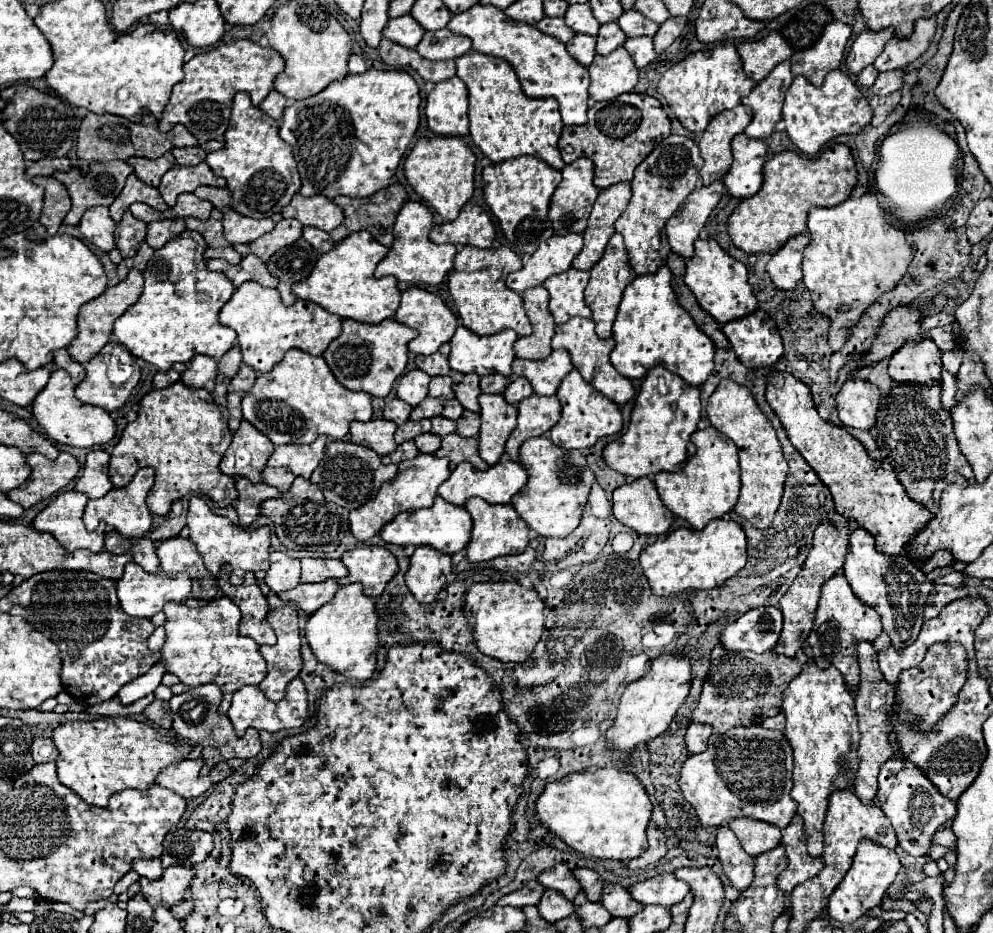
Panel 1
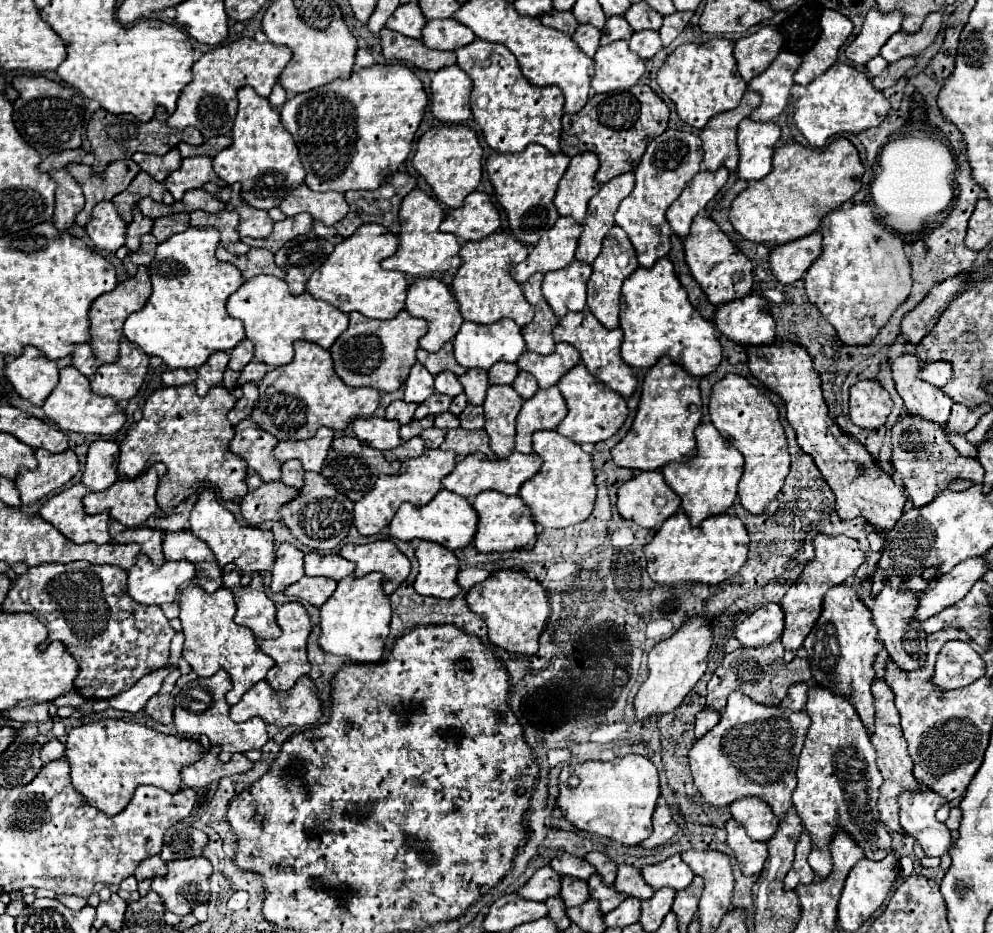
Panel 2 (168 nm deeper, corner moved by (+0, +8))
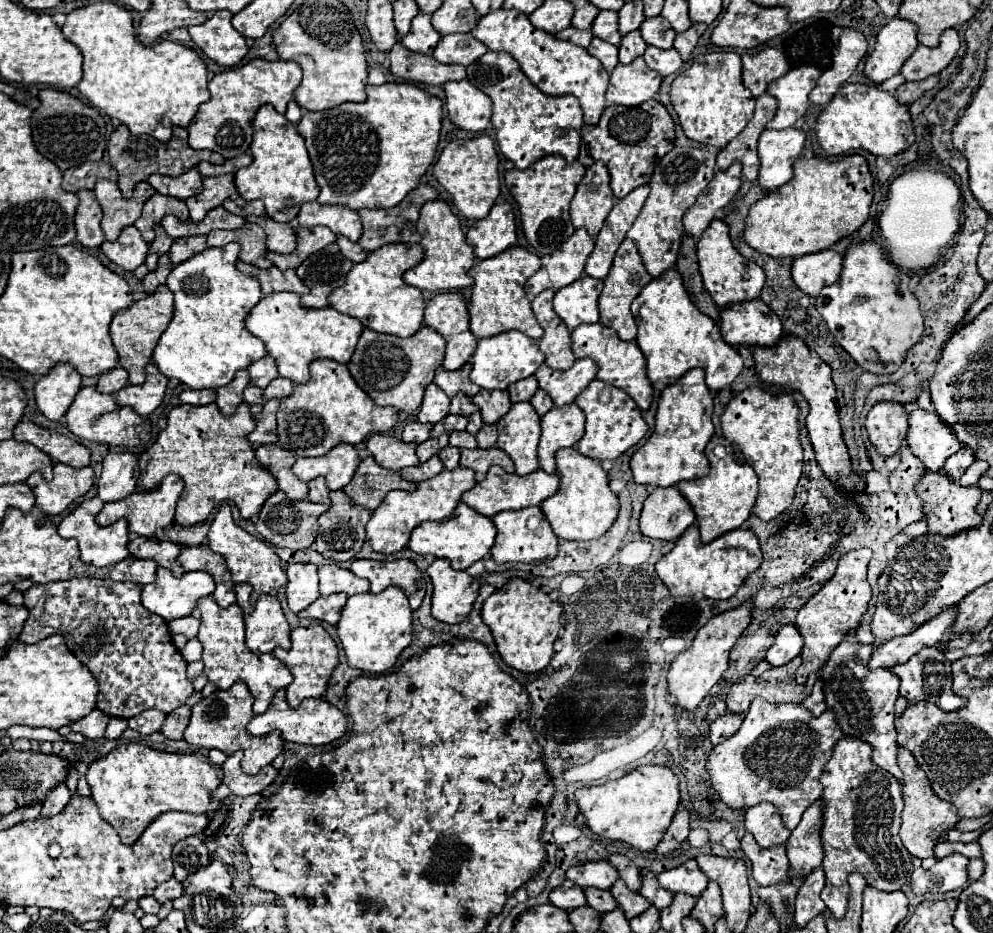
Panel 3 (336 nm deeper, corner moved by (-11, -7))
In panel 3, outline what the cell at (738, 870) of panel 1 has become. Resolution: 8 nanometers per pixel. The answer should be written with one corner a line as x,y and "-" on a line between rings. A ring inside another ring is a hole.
745,834
741,838
741,848
751,860
753,866
753,878
761,886
771,886
783,880
789,872
789,860
785,854
785,844
775,846
775,848
761,848
753,834

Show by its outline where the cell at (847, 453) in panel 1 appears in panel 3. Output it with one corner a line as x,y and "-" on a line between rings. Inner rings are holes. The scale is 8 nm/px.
783,334
781,340
773,348
751,348
755,358
757,374
767,384
779,384
785,388
799,390
803,398
809,402
809,416
807,416
807,430
809,440
815,448
817,464
823,468
827,478
835,482
843,494
851,496
853,490
863,490
863,482
859,476
853,476
851,460
847,454
847,446
841,438
839,426
839,406
835,398
835,384
831,380
831,368
819,356
811,356
807,344
793,334

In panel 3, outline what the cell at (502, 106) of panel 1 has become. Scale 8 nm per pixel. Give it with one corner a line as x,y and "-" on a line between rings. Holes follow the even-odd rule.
487,52
467,68
467,80
483,90
493,100
491,122
497,132
497,142
505,158
519,170
549,154
561,154
567,162
577,160
581,146
583,110
573,94
549,96
535,88
521,72
517,60
507,52

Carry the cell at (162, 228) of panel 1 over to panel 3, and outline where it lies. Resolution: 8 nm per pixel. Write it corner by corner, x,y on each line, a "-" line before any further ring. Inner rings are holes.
189,236
189,238
179,238
173,242
169,258
173,264
181,264
189,260
191,256
199,254
201,250
207,248
207,236

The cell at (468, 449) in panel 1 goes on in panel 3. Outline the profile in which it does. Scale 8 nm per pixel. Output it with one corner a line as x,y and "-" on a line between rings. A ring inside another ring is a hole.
475,448
475,450
461,450
461,466
475,470
477,482
481,482
481,480
485,478
487,470
489,470
493,464
501,466
505,472
515,472
513,460
511,460
501,448
489,448
489,450
481,450
481,448

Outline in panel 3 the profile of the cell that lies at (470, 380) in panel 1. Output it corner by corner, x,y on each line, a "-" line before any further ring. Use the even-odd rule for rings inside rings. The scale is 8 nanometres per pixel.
481,390
473,398
473,404
481,408
481,416
485,424
497,424
499,418
505,416
511,408
507,390

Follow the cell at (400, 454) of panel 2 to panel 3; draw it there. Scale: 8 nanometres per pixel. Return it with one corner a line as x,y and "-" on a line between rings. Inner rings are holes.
433,456
433,458
427,460
425,464
411,466
411,468
401,470
401,478
409,480
409,482
423,482
423,480
429,480
429,478
437,476
441,470
443,470
443,464
441,464
439,456

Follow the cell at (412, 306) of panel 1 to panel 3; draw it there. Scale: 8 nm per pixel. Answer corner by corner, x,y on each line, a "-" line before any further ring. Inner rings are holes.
457,292
437,294
425,308
425,324
447,340
445,370
459,370
473,356
479,342
469,330
469,314
465,308
467,302

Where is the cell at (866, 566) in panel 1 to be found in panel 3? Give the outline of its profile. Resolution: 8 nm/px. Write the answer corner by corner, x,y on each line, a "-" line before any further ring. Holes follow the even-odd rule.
923,648
919,654
915,654
909,662
905,664
897,664
893,668
893,674
899,676
901,680
901,696
907,698
909,704
917,704
921,700
935,700
935,704
941,706
941,698
947,698
945,700
945,706
957,710
957,708
963,708
965,706
965,698
959,698
957,694
953,694
951,690
951,684
953,684
953,674
951,674
951,668
949,668
949,660
945,658
943,652
939,652
937,648

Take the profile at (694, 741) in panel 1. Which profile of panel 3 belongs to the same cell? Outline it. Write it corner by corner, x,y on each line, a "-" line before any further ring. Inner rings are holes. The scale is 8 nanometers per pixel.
725,712
723,716
719,716
713,724
711,724
711,742
719,744
723,740
727,740
729,736
733,736
737,732
737,728
741,726
743,718
741,714
733,714
733,712

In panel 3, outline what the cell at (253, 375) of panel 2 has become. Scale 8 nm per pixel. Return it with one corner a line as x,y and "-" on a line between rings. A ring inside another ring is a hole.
275,378
267,388
265,388
265,400
271,400
271,398
285,398
285,396
291,396
295,384
287,378

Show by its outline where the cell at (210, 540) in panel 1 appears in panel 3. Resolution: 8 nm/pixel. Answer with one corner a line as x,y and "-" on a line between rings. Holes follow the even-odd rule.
221,504
221,508
215,514
215,520
213,520
211,528
209,528
209,536
207,538
209,538
209,548
213,552
219,552
227,560
229,572
233,576
233,582
235,584
247,582
247,584
253,586
253,594
251,594
253,602
261,594
273,594
273,592
277,592
287,582
287,574
281,568
281,560
275,554
275,550
269,544
265,544
265,542
257,540
255,536
251,536
249,532
245,532
243,528
239,528
233,522
231,506
229,504

